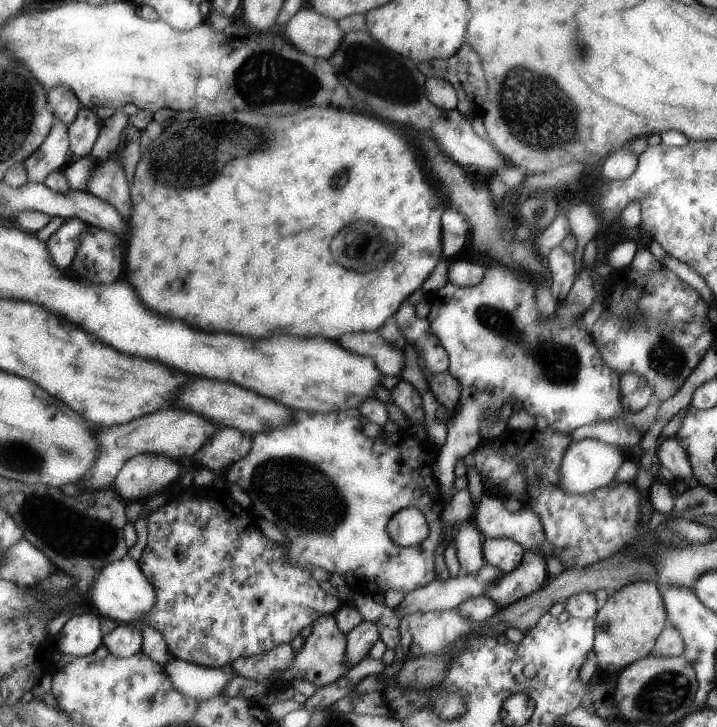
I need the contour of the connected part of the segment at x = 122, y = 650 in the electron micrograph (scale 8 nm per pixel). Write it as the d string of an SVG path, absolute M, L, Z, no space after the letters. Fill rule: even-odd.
M119 623L112 632L103 635L103 645L114 656L126 658L141 650L141 639L141 629Z

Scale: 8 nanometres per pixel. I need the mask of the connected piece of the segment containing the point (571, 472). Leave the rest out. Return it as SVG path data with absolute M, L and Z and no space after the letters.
M582 438L570 443L561 460L561 487L571 495L587 493L592 489L609 485L612 482L616 470L624 462L620 446L608 444L594 438Z

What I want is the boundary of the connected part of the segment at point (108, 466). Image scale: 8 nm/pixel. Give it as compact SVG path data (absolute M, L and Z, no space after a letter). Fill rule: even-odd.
M170 408L162 412L154 412L150 416L141 416L128 424L102 427L98 430L98 448L102 448L98 458L94 460L93 467L86 472L84 482L88 488L96 490L112 487L113 480L120 474L121 468L133 456L142 453L163 454L171 459L192 458L206 443L212 439L218 430L213 421L206 420L197 412L182 408Z

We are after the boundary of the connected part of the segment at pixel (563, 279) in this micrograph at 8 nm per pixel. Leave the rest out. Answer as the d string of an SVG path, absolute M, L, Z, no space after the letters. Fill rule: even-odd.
M556 245L550 249L546 262L551 272L551 293L553 299L558 304L566 298L566 295L574 284L576 260L574 259L574 255L568 253L561 245Z

